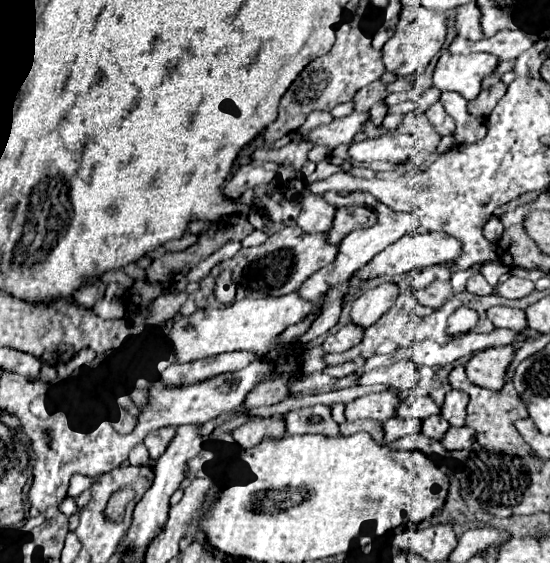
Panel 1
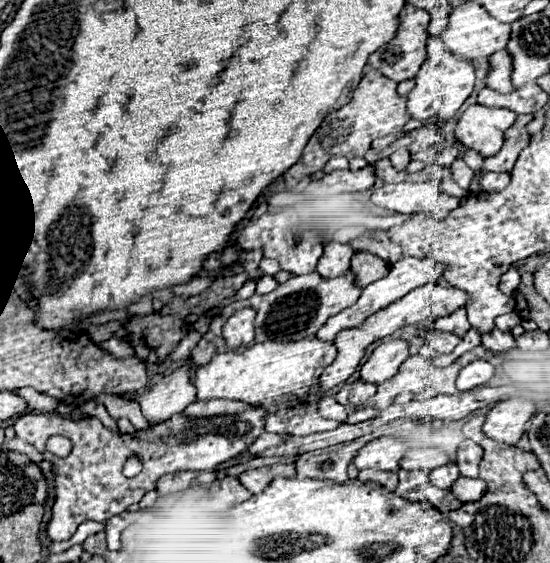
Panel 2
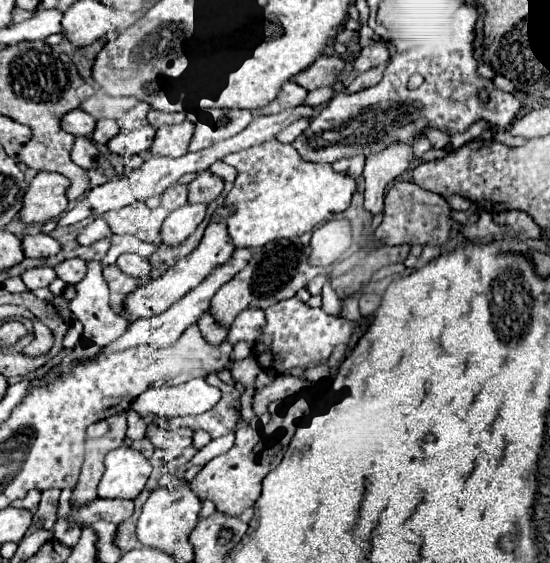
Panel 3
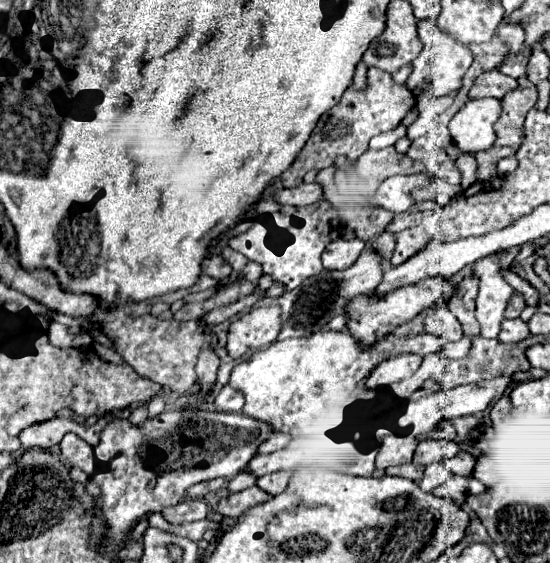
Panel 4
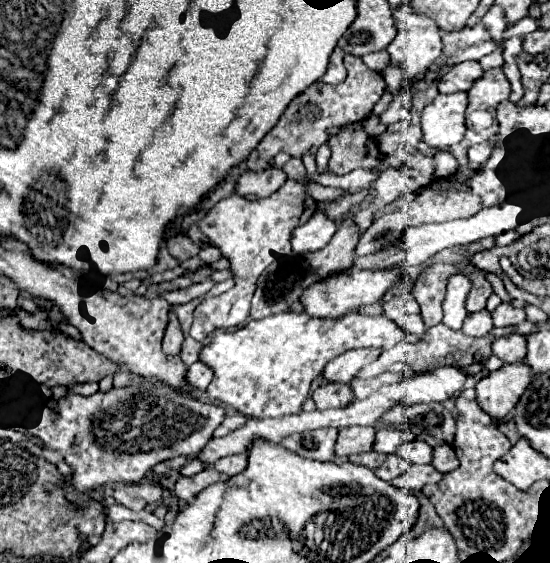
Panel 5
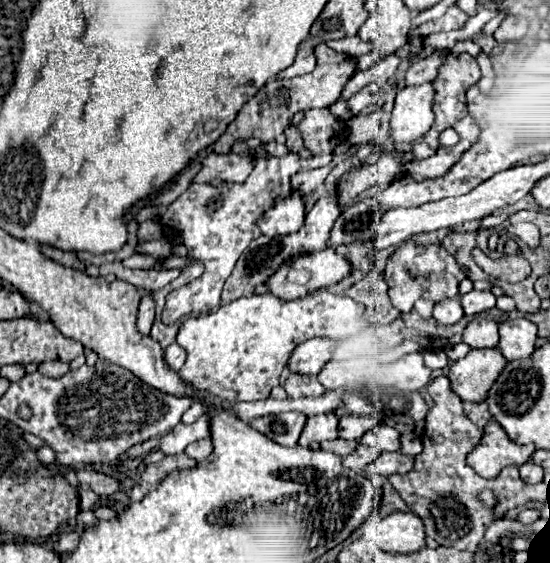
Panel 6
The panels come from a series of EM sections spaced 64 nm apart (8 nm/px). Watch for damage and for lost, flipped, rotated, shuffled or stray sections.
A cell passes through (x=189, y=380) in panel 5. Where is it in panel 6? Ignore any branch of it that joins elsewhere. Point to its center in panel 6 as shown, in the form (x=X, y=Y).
(x=175, y=356)

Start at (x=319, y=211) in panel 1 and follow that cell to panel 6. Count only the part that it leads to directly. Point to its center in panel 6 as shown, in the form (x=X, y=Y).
(x=287, y=217)

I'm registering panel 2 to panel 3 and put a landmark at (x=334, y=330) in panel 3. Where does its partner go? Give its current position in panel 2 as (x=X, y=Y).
(x=250, y=239)

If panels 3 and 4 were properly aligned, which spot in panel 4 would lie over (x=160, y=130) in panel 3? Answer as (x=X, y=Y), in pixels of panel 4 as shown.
(x=410, y=459)

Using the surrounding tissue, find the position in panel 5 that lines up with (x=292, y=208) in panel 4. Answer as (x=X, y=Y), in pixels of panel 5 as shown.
(x=260, y=192)

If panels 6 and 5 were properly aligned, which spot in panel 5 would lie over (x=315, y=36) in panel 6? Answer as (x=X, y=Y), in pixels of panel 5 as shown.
(x=344, y=50)

